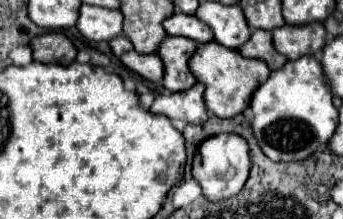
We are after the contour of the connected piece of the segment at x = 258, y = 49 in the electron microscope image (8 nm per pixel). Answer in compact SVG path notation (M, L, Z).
M255 30L251 34L251 38L239 48L239 52L245 58L263 60L271 70L277 70L277 68L281 68L287 62L285 56L275 52L273 42L271 42L271 32L263 32L263 30Z

